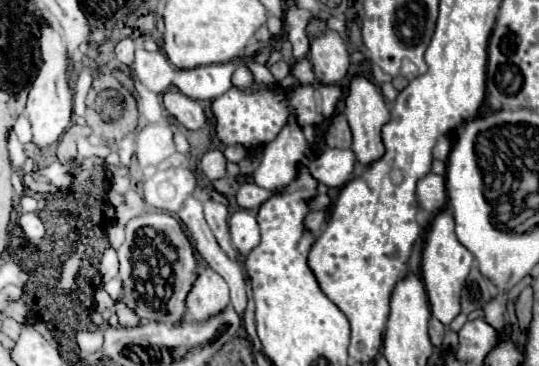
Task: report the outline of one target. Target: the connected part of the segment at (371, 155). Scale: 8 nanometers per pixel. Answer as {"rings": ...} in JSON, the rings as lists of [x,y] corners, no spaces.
{"rings":[[[357,75],[349,81],[347,95],[345,95],[345,117],[353,131],[353,153],[361,165],[369,165],[371,161],[383,155],[383,141],[381,141],[381,127],[389,121],[389,109],[377,85],[373,85],[367,77]]]}

